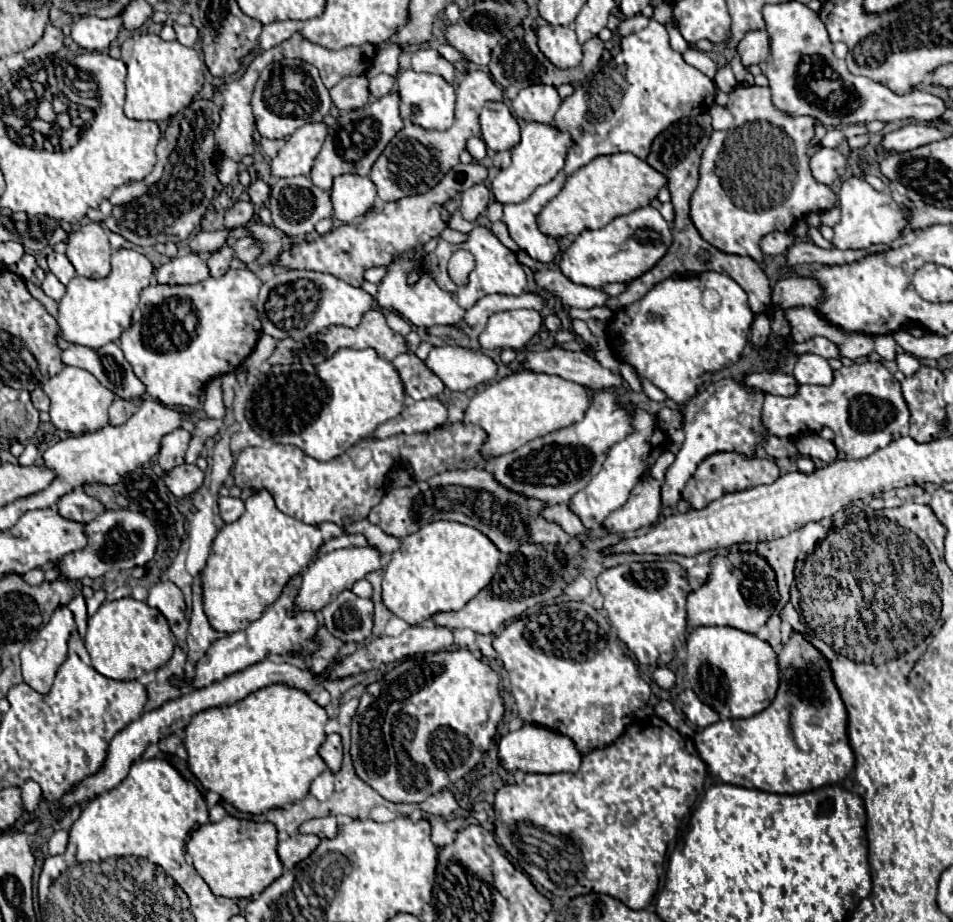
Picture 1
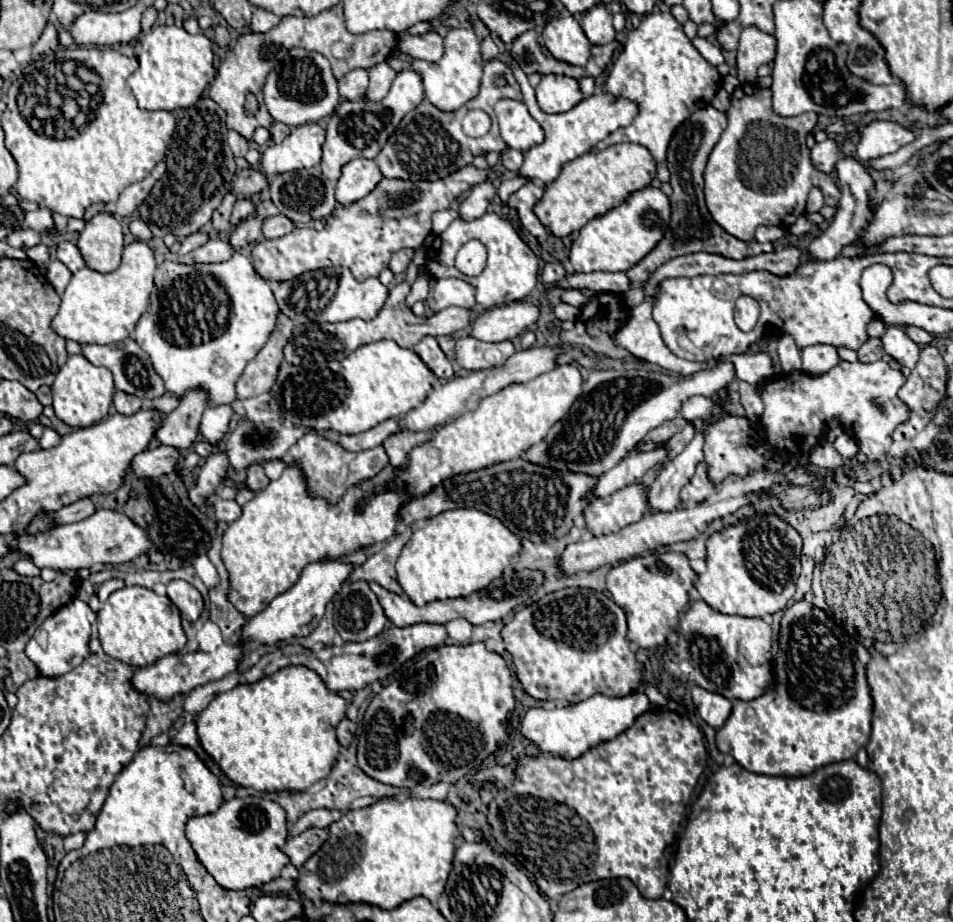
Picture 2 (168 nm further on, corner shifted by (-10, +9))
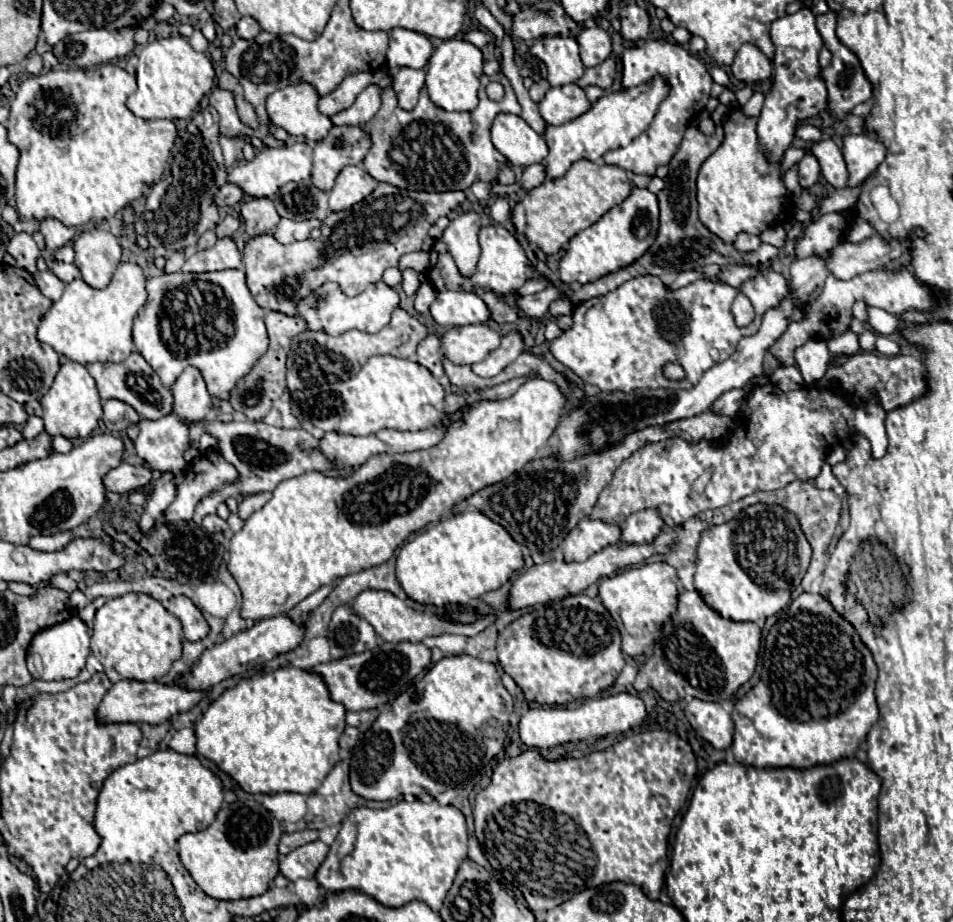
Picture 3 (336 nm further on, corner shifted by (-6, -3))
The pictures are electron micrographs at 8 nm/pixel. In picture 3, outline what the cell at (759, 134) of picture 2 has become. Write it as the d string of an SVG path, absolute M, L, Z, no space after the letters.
M732 109L728 119L724 121L724 141L722 145L702 163L698 171L698 215L700 221L722 241L734 243L736 235L746 231L752 235L760 235L766 231L772 223L782 223L788 217L788 205L786 205L786 189L784 181L780 177L780 167L776 163L770 163L760 151L758 151L758 137L756 137L756 119L742 115L740 109Z

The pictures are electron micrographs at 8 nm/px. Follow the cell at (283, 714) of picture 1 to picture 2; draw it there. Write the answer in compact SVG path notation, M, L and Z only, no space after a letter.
M290 665L252 685L236 685L226 693L218 693L210 705L198 715L198 739L204 751L216 761L222 773L242 787L256 791L306 791L316 781L326 779L338 757L336 725L346 715L346 701L326 689L322 679L302 667Z

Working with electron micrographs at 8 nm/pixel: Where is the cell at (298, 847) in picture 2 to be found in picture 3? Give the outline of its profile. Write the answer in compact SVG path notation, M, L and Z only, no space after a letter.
M320 839L306 843L294 851L290 851L288 855L280 857L280 873L290 879L296 881L300 877L314 877L320 863L326 859L328 855L328 845L324 845Z

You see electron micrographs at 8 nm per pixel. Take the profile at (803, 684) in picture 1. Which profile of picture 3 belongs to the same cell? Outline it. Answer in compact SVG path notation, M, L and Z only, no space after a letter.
M802 593L800 597L796 597L788 605L788 609L784 613L778 615L778 621L772 625L772 629L766 635L766 647L764 647L764 661L762 661L760 681L742 699L738 699L734 703L734 709L732 709L732 721L736 725L736 729L734 729L734 743L732 743L734 759L744 763L744 765L754 765L754 767L800 767L800 769L804 769L804 767L834 763L834 761L844 759L844 757L854 757L860 741L866 739L870 727L878 719L878 707L876 707L876 699L874 699L876 679L878 679L876 663L874 663L872 653L868 651L868 647L858 637L856 629L830 605L830 601L826 597L822 597L818 593Z

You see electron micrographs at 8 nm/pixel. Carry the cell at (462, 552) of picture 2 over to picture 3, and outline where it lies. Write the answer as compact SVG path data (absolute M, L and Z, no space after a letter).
M464 511L458 515L452 515L444 521L438 521L438 525L432 525L424 531L420 531L414 539L406 541L398 553L396 561L396 577L410 599L426 605L452 605L452 603L468 603L472 599L478 599L480 595L494 591L502 587L512 573L520 571L524 567L524 557L520 545L492 519L488 519L482 511Z

